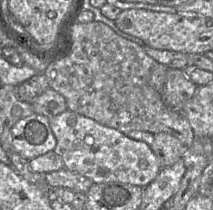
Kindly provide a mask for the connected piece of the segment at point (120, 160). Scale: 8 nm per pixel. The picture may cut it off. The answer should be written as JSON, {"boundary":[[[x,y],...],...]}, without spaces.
{"boundary":[[[67,109],[48,120],[56,138],[53,151],[61,157],[63,168],[82,175],[93,183],[121,182],[144,188],[156,178],[162,168],[148,144],[88,117]]]}

